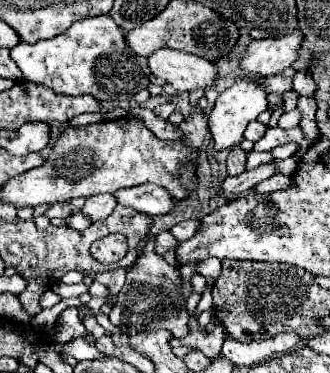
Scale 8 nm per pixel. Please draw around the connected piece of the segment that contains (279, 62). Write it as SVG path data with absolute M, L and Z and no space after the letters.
M297 29L291 35L283 35L279 39L259 39L251 41L245 57L239 59L239 69L243 73L251 73L255 77L271 77L297 59L297 49L301 45L301 31Z

